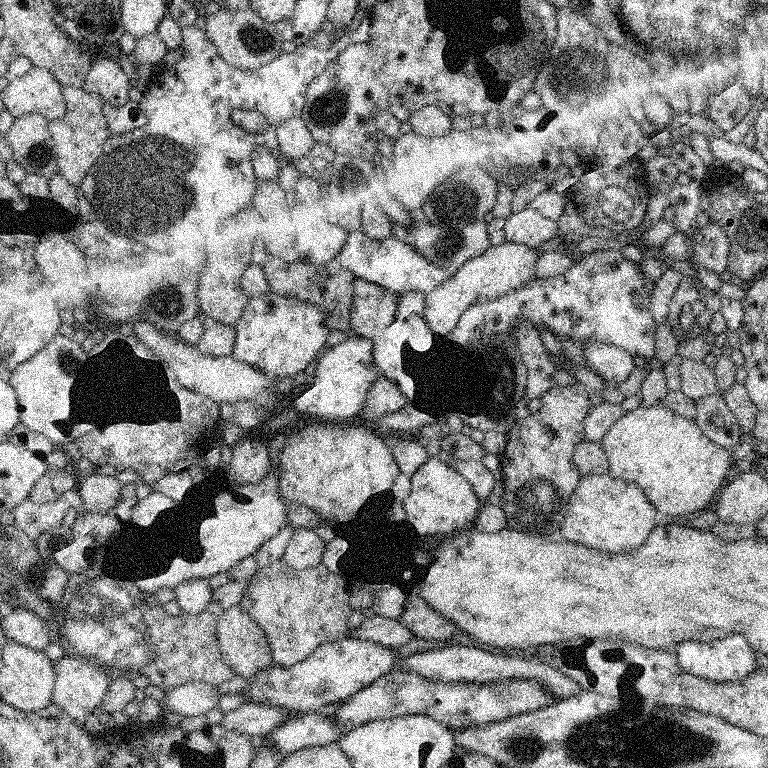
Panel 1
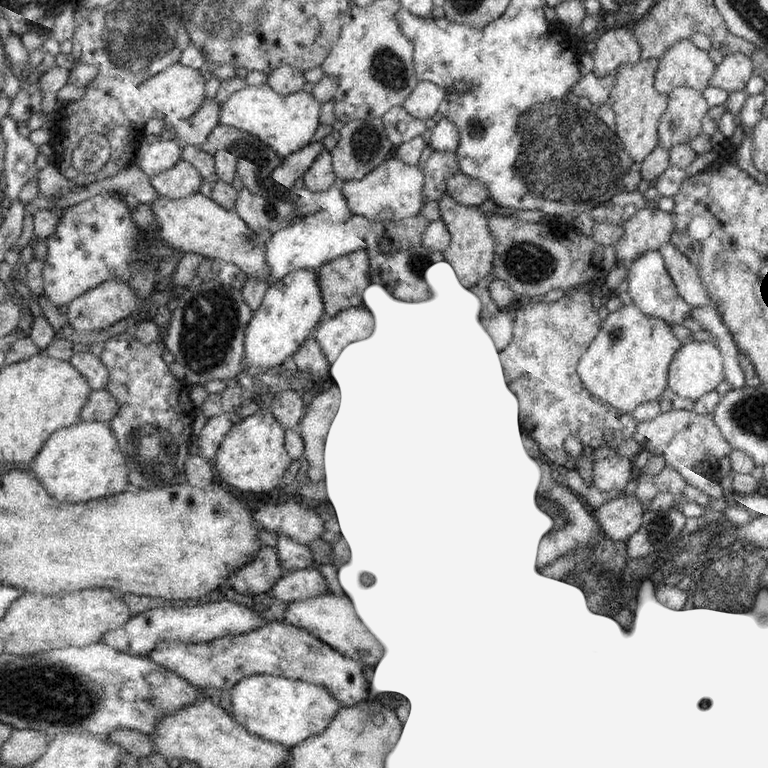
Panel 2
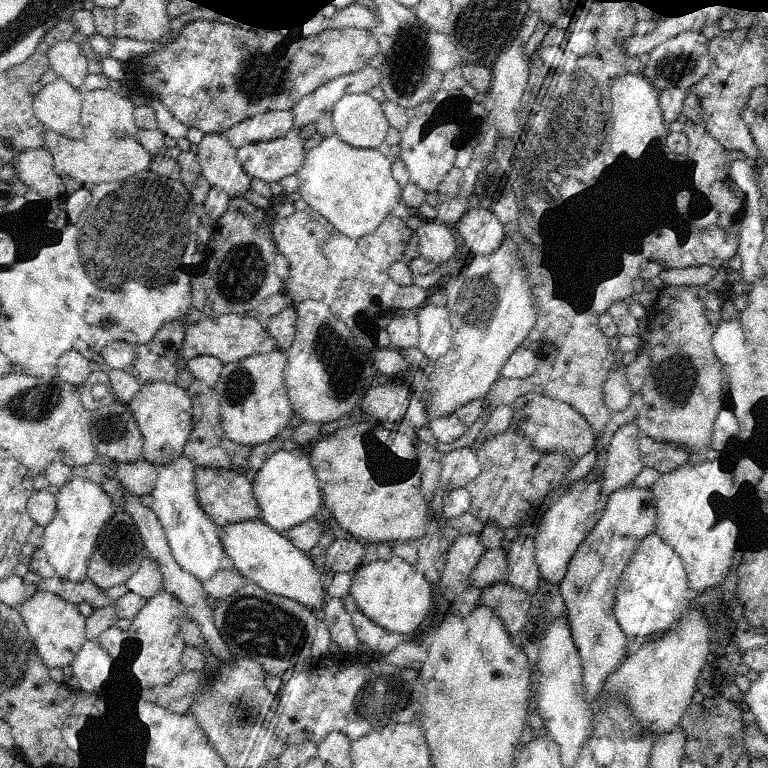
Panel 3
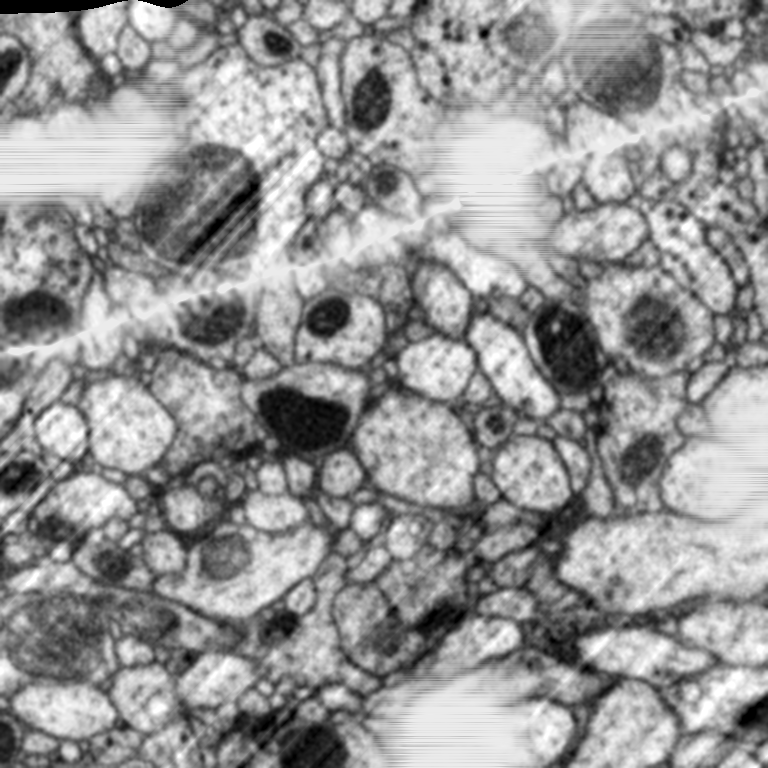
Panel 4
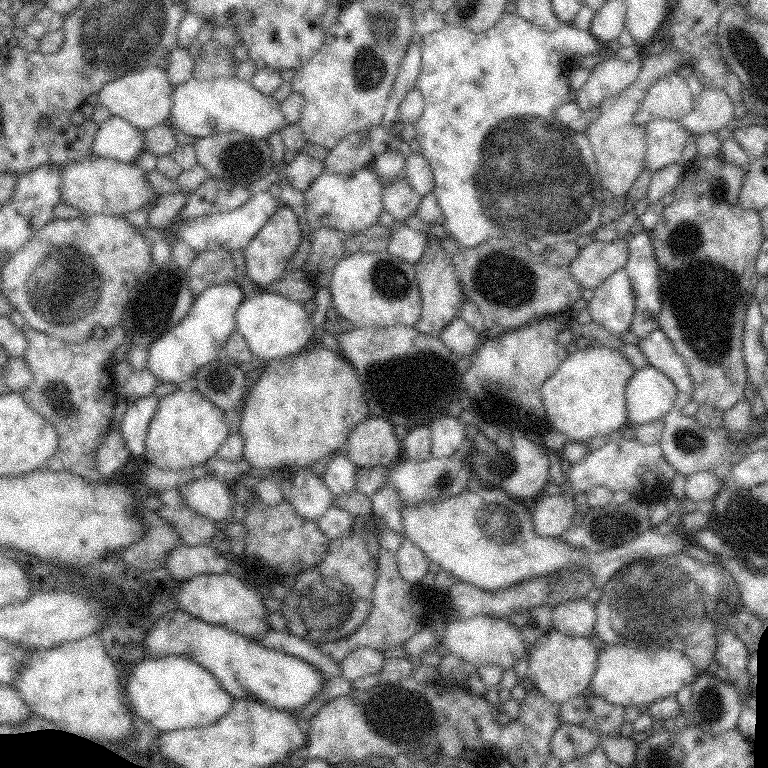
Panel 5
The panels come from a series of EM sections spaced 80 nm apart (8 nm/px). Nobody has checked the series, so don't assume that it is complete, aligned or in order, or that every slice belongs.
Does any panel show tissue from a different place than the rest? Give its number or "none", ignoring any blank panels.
none

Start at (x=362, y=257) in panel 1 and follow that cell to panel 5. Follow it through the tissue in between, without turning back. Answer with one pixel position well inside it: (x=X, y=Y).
(x=236, y=229)

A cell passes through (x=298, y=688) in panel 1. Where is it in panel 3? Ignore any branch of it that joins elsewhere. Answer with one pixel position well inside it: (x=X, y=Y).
(x=568, y=520)

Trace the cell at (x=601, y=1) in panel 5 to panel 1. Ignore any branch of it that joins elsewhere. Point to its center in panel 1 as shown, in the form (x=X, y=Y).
(x=142, y=7)

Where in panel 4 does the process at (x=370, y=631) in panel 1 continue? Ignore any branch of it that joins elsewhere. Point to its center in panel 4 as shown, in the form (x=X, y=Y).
(x=516, y=603)

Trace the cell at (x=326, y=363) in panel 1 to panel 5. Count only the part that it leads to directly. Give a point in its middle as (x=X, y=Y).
(x=274, y=329)

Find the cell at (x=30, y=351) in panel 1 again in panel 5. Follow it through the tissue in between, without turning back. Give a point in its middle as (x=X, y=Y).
(x=612, y=306)

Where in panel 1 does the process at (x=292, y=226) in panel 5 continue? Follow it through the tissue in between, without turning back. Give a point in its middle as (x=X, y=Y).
(x=373, y=308)

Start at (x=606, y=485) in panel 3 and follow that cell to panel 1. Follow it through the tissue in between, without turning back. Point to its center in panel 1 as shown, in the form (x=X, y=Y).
(x=250, y=719)

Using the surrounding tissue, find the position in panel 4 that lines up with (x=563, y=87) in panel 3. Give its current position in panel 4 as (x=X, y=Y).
(x=21, y=636)

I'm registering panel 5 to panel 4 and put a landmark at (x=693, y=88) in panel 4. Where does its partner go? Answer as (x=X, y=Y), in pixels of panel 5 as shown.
(x=48, y=51)

